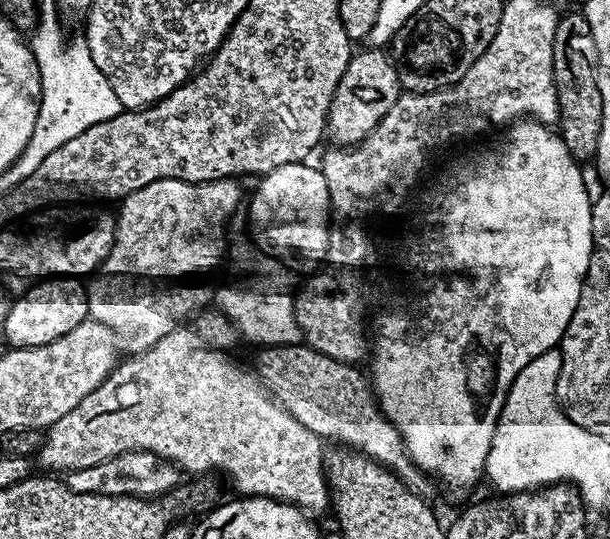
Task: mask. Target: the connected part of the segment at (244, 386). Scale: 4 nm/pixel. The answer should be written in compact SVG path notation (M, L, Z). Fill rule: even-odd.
M201 310L190 322L164 335L155 347L131 356L123 365L121 362L96 391L84 395L64 419L52 423L45 430L42 446L36 454L36 461L46 468L43 470L65 475L143 449L182 471L206 473L215 469L230 477L238 495L286 501L310 515L320 512L325 505L327 508L332 498L326 484L323 438L308 431L304 423L296 423L296 419L292 419L259 384L253 372L245 373L234 365L226 353L236 345L237 329L227 315L212 310Z

